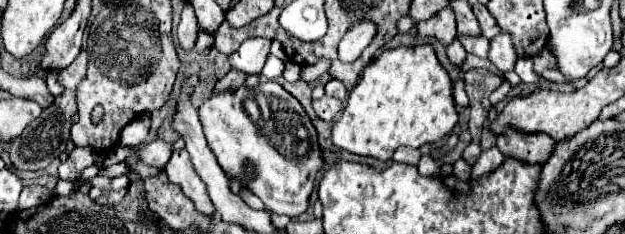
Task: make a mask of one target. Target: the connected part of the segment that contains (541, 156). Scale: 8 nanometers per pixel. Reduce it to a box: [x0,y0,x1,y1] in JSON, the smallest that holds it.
[496,129,554,163]

